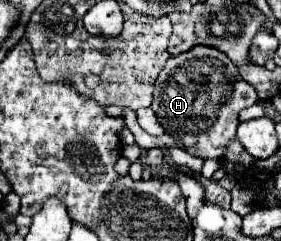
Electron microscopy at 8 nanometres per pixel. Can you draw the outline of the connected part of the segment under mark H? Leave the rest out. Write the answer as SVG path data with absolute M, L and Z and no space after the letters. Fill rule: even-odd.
M193 47L169 59L157 79L151 109L157 111L159 123L167 127L167 133L185 143L191 155L217 159L225 155L227 145L235 139L239 111L253 103L257 103L257 93L241 79L237 67L225 53L213 47Z

